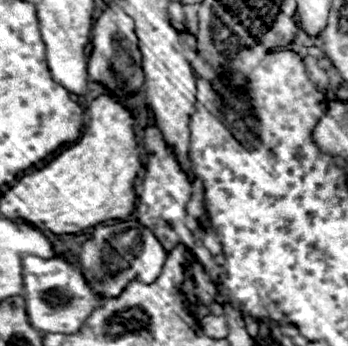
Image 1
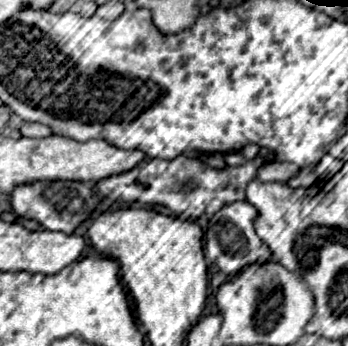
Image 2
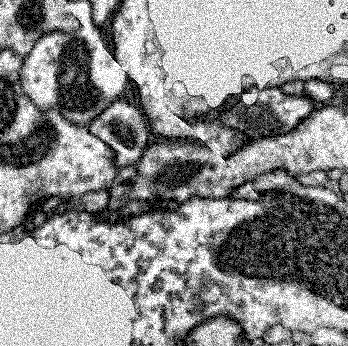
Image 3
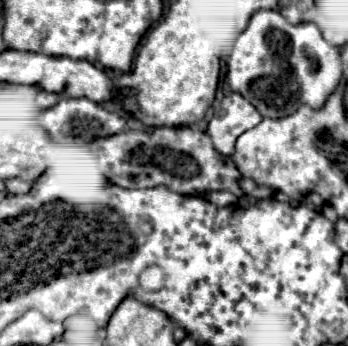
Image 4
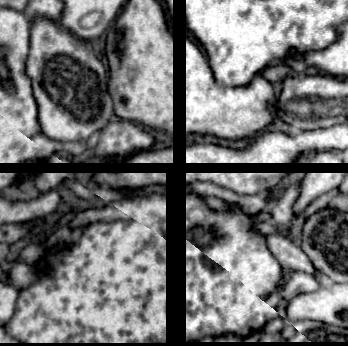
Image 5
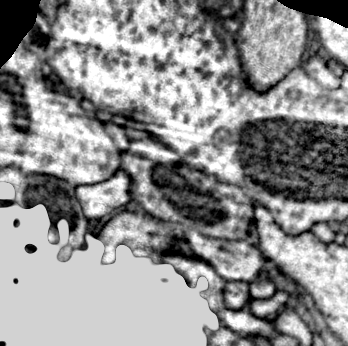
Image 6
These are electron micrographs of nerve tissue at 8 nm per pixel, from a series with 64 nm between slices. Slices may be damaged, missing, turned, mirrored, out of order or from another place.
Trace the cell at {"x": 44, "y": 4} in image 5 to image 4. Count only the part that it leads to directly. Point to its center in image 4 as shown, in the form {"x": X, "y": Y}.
{"x": 275, "y": 66}

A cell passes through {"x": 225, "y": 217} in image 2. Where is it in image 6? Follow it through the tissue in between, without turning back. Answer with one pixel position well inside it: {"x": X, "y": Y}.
{"x": 103, "y": 198}

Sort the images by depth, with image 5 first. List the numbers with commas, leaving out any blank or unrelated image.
5, 1, 2, 3, 4, 6

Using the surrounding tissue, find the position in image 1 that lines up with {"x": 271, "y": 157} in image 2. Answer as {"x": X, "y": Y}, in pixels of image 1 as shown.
{"x": 212, "y": 264}

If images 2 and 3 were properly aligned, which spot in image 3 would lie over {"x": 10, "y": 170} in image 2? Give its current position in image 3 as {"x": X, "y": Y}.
{"x": 325, "y": 137}

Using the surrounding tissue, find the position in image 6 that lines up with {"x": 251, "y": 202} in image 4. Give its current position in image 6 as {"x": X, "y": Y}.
{"x": 114, "y": 114}

